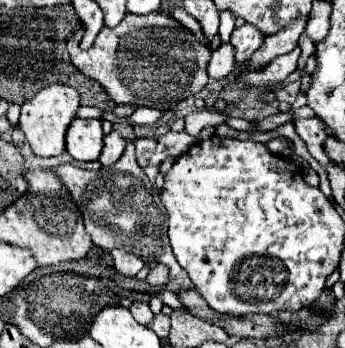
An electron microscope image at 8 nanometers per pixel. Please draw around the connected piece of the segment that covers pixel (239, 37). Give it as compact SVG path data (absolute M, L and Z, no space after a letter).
M245 23L233 31L231 43L235 47L235 59L247 61L263 43L263 33L257 27L253 27L251 23Z

